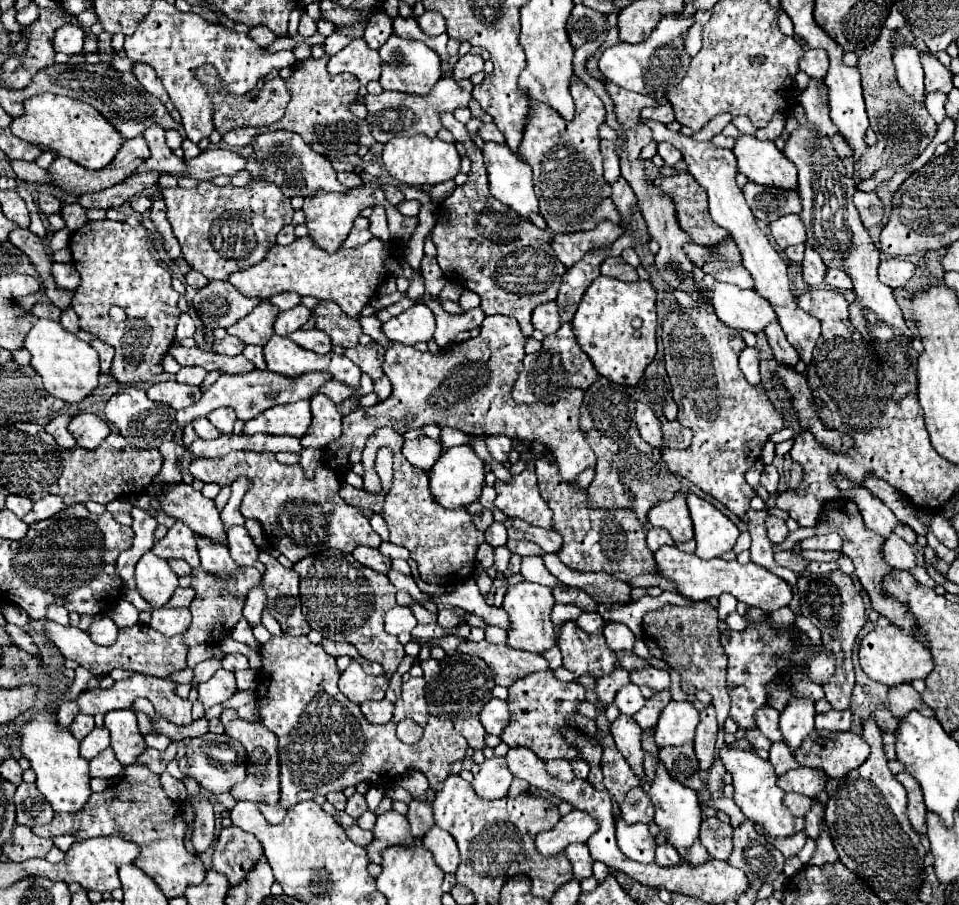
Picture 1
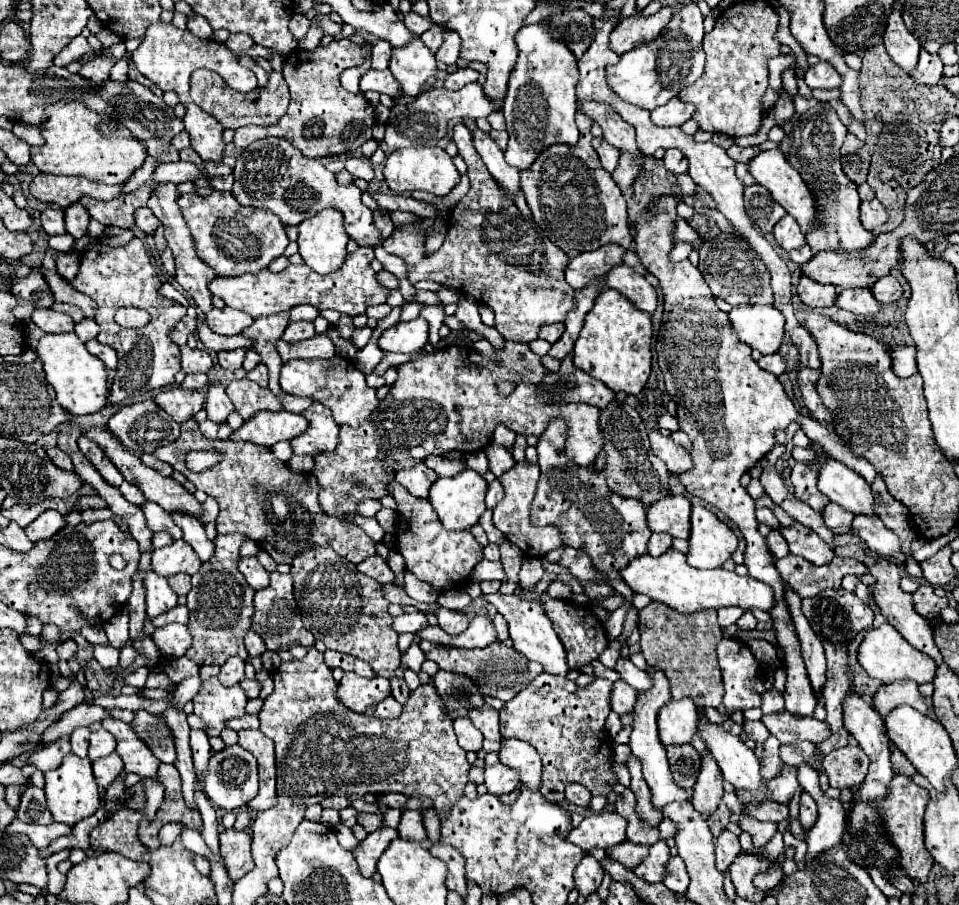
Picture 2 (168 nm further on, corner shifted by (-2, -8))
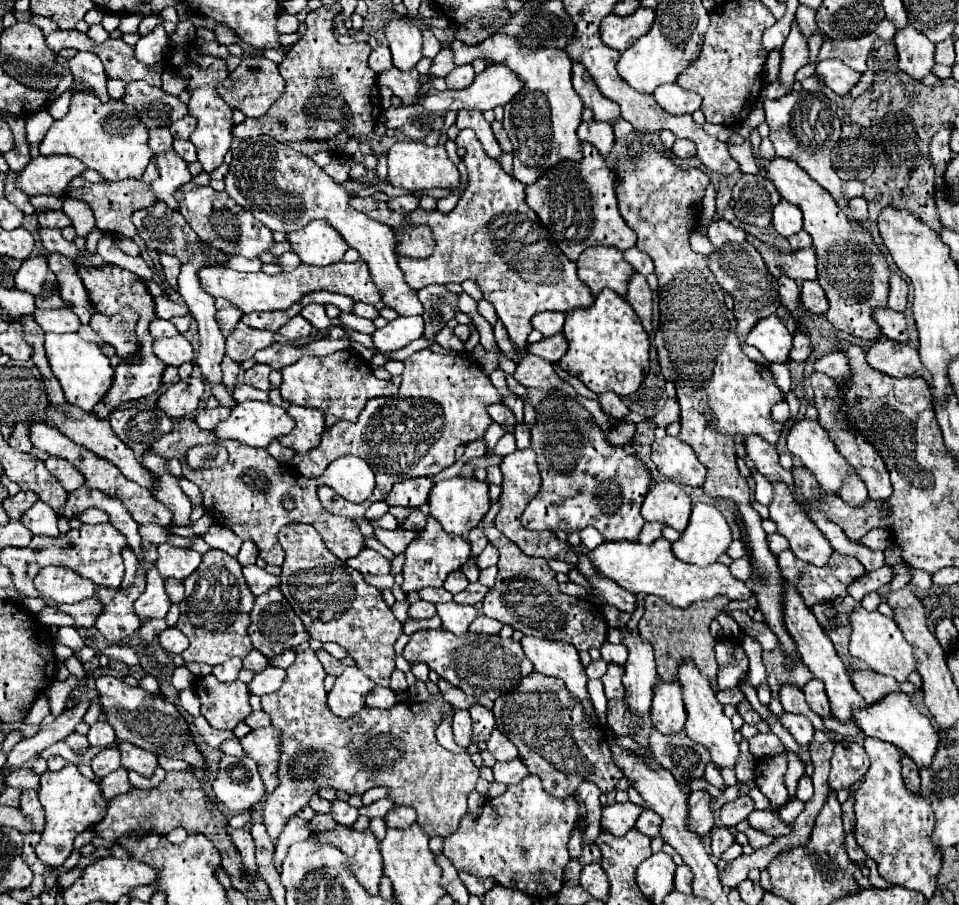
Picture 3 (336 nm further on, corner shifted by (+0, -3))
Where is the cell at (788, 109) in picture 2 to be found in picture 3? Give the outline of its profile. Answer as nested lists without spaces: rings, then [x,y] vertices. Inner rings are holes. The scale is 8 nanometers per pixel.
[[[794,20],[790,34],[782,46],[782,66],[780,66],[780,82],[788,88],[788,92],[792,92],[796,70],[806,66],[808,62],[810,62],[808,40],[802,36],[802,30]]]

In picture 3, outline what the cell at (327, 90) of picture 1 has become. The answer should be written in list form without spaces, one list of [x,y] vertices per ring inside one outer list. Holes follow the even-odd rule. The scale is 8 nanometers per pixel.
[[[322,6],[320,10],[310,12],[306,16],[304,36],[298,38],[298,42],[288,48],[284,62],[278,66],[280,76],[284,76],[284,82],[286,82],[284,96],[280,96],[280,100],[276,100],[276,104],[272,104],[272,108],[266,112],[266,116],[260,116],[258,120],[246,118],[244,122],[236,124],[232,128],[234,136],[252,138],[252,136],[268,134],[268,136],[276,138],[278,142],[302,142],[302,140],[328,140],[330,136],[336,136],[338,132],[348,132],[350,136],[354,136],[354,134],[366,136],[374,130],[374,126],[380,118],[380,112],[382,112],[382,104],[380,104],[380,92],[378,92],[378,84],[376,84],[376,72],[368,68],[370,46],[366,42],[354,42],[348,46],[338,44],[338,40],[334,36],[334,26],[332,26],[334,16],[338,12],[340,12],[340,6],[332,6],[332,8]],[[278,120],[282,120],[284,126],[280,126]]]

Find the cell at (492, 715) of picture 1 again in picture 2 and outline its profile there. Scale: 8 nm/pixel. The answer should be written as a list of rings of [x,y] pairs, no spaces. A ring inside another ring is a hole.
[[[482,705],[482,709],[472,709],[470,719],[476,729],[482,731],[482,735],[488,741],[502,741],[500,737],[500,717],[498,711],[492,709],[490,705]]]

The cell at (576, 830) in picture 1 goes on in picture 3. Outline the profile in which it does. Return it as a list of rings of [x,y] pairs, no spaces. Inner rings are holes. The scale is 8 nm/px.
[[[630,800],[624,804],[612,804],[606,806],[602,812],[602,828],[608,830],[614,836],[624,836],[634,824],[636,824],[636,816],[640,816],[640,808],[638,804],[632,804]]]

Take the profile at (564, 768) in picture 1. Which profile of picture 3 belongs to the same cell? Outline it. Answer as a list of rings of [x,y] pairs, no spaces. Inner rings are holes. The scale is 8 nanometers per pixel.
[[[586,782],[586,784],[580,784],[578,788],[578,796],[582,798],[584,806],[586,806],[586,822],[588,822],[588,828],[586,828],[586,838],[594,844],[596,836],[600,834],[600,812],[602,812],[602,806],[600,806],[600,788],[596,788],[596,784],[592,782]]]

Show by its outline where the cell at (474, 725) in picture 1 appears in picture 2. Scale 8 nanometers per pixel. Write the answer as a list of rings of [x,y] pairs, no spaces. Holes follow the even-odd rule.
[[[458,717],[454,719],[454,731],[458,737],[458,743],[464,751],[480,751],[482,749],[482,733],[472,725],[468,717]]]

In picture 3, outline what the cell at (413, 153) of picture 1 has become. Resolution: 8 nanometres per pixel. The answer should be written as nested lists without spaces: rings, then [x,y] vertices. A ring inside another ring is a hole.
[[[396,142],[388,152],[388,182],[404,190],[456,188],[460,184],[460,172],[440,144],[430,148],[424,142]]]

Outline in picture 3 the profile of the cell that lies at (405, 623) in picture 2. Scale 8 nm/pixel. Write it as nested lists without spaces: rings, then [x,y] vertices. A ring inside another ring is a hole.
[[[418,600],[416,604],[410,604],[408,616],[410,618],[432,618],[432,616],[436,616],[436,606],[430,602]]]

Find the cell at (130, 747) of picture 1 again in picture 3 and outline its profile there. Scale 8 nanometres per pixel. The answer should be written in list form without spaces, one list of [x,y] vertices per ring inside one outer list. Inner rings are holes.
[[[120,742],[118,750],[122,754],[122,768],[126,770],[134,770],[136,774],[150,778],[158,768],[158,758],[150,752],[144,752],[142,748],[136,748],[128,742]]]

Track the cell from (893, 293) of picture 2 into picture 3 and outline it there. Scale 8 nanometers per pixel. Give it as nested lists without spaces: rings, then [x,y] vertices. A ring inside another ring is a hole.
[[[892,274],[890,278],[890,298],[888,298],[888,308],[896,312],[904,312],[908,304],[908,284],[902,276]]]

